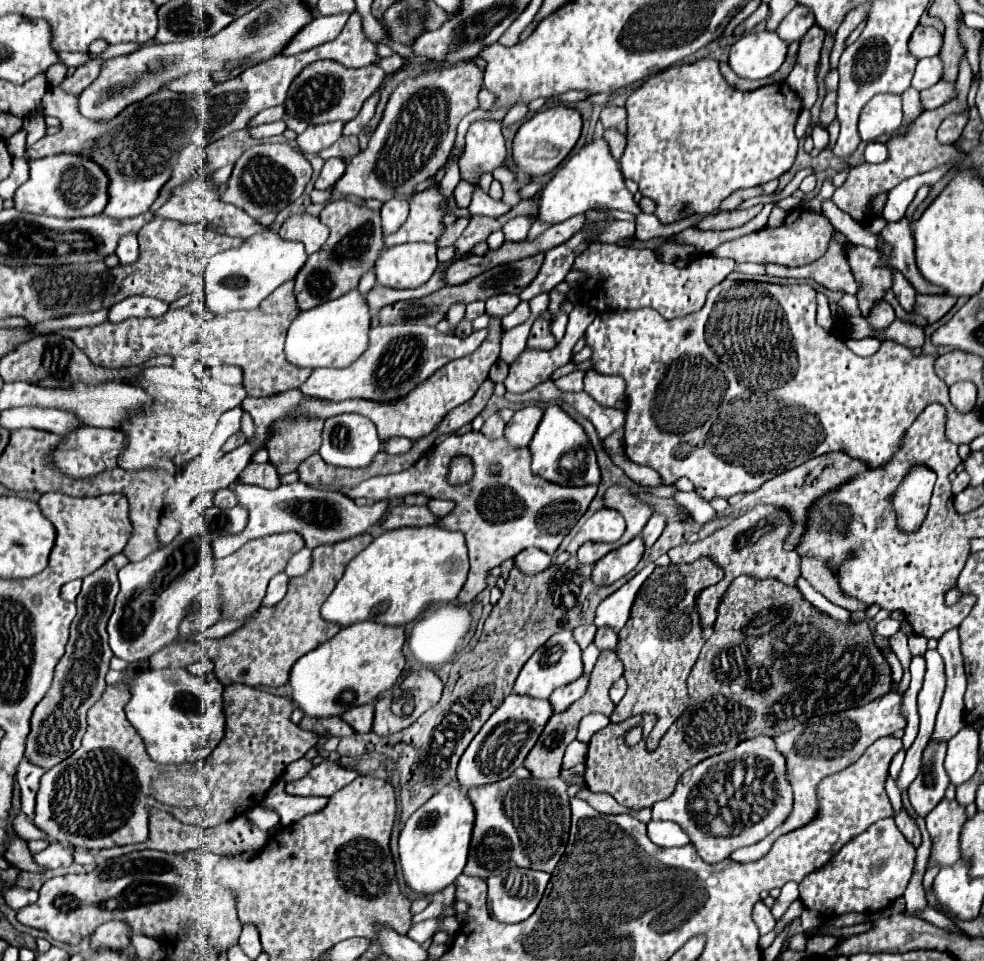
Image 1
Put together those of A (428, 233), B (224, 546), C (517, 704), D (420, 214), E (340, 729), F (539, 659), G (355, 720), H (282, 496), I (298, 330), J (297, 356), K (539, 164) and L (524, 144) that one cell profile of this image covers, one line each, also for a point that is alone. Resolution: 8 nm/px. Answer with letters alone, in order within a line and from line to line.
A D
B H
C
E
F
G
I J
K L

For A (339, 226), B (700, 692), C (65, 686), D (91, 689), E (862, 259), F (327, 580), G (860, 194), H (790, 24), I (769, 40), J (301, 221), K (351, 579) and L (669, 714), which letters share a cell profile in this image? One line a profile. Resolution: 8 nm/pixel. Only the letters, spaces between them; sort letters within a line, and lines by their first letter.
A
B
C D
E
F
G
H
I
J
K
L

